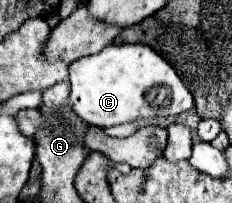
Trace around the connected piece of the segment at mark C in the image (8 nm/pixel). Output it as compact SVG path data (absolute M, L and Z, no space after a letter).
M106 45L100 53L82 57L70 65L70 83L68 105L84 123L102 129L146 117L180 115L194 107L192 93L172 65L146 45Z

